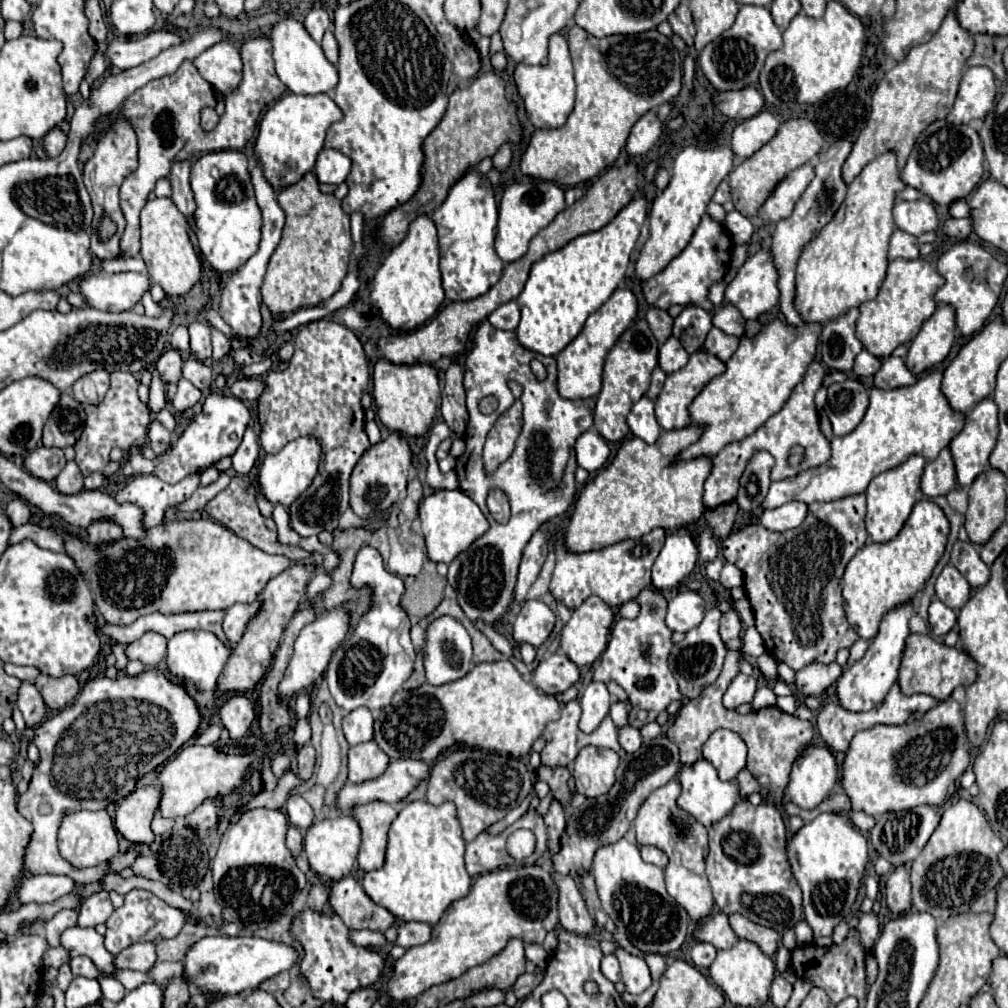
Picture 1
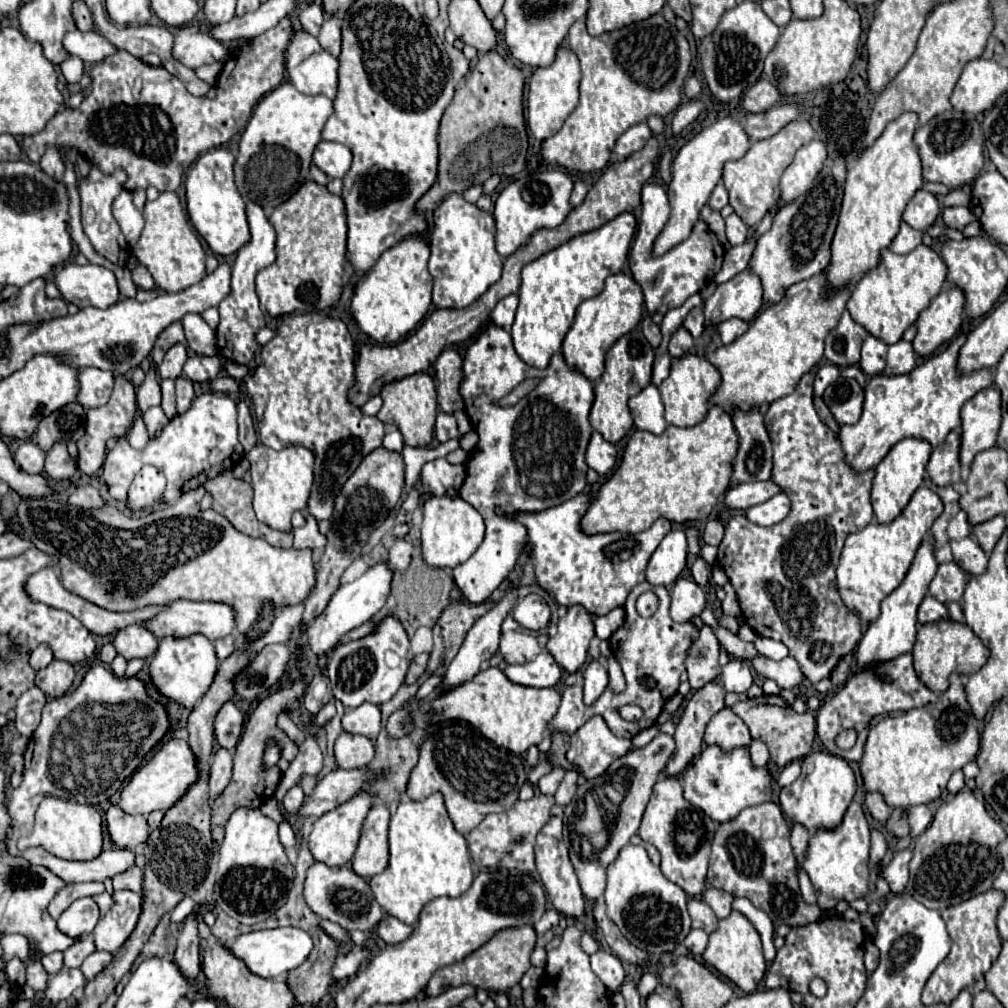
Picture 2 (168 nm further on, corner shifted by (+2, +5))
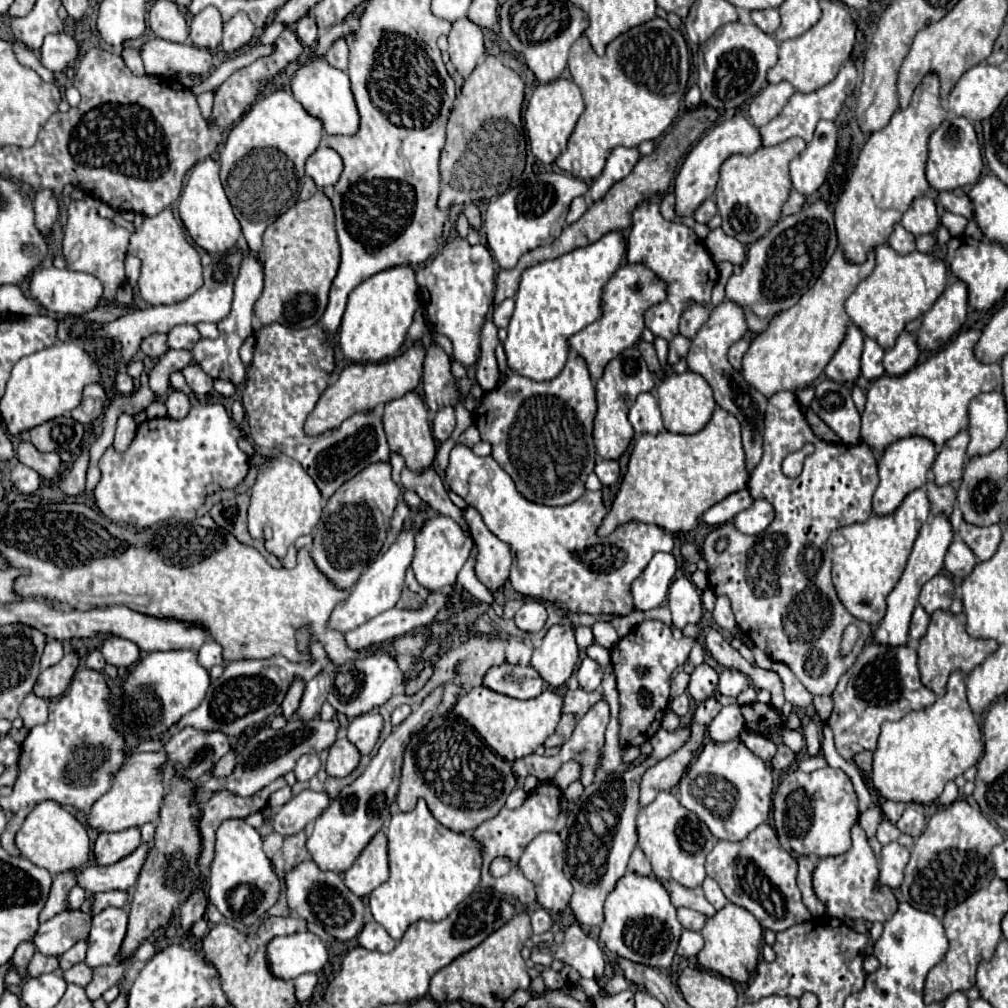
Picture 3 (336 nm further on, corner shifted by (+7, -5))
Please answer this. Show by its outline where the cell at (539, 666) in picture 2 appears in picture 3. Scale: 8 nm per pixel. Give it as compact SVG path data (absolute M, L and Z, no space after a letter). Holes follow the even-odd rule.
M505 663L499 667L491 667L483 679L483 685L515 699L533 699L543 693L545 681L531 665L521 667Z

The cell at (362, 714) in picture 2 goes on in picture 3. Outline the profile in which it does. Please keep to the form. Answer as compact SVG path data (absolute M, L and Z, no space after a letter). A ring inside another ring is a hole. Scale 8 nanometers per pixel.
M369 711L355 717L347 725L347 739L361 751L361 755L369 755L379 739L381 729L383 729L381 715L377 711Z

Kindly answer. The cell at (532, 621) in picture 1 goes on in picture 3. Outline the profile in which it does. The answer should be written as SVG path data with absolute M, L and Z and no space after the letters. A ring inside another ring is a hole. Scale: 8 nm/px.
M527 601L515 613L515 625L521 631L527 631L527 633L541 631L541 627L545 625L545 621L547 621L547 611L545 611L545 605L539 603L539 601Z

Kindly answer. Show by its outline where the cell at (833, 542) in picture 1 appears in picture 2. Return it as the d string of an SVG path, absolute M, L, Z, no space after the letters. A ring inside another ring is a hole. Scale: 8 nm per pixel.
M806 373L790 395L776 399L766 411L766 427L774 445L774 467L770 479L782 489L788 489L788 497L792 501L790 513L772 527L760 527L746 517L730 519L724 539L718 545L716 563L734 587L746 623L760 637L782 641L790 649L790 655L798 661L802 673L812 683L818 683L830 677L840 657L852 653L862 639L862 621L842 603L836 591L834 571L838 567L838 557L842 553L846 533L862 529L862 525L874 521L870 503L874 469L858 473L846 463L846 455L838 435L820 421L814 409L812 383L814 373Z

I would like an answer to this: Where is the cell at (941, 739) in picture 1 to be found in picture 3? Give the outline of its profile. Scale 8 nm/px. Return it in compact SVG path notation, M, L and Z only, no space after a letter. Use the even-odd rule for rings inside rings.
M961 671L951 673L947 693L923 711L911 711L899 721L881 725L877 749L873 751L871 781L883 799L897 803L933 803L943 793L947 781L973 767L983 753L981 731L969 709L965 679Z

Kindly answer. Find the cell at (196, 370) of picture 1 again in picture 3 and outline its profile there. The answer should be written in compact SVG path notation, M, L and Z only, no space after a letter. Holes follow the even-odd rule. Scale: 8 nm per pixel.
M197 363L187 365L181 373L183 373L187 385L189 385L195 393L207 395L207 393L213 391L213 379L209 379L209 375L205 375L205 371L201 371L201 367L197 367Z

